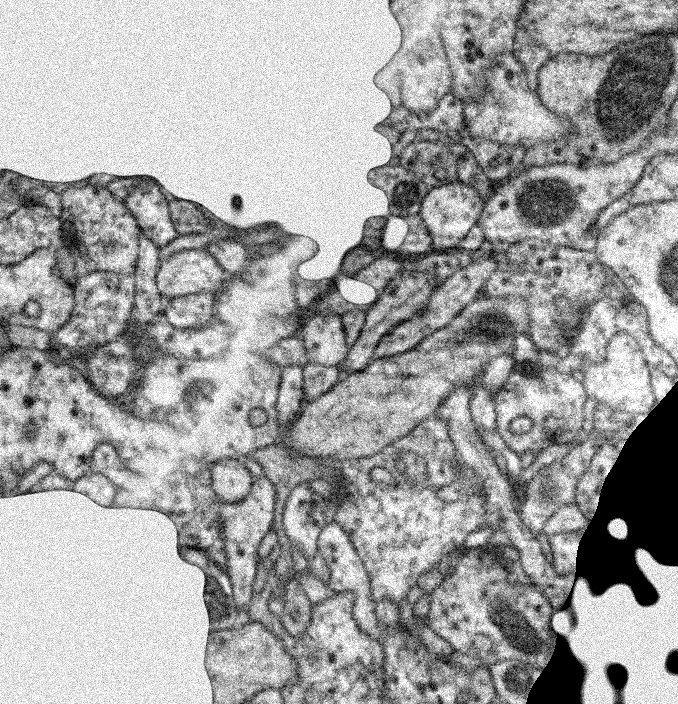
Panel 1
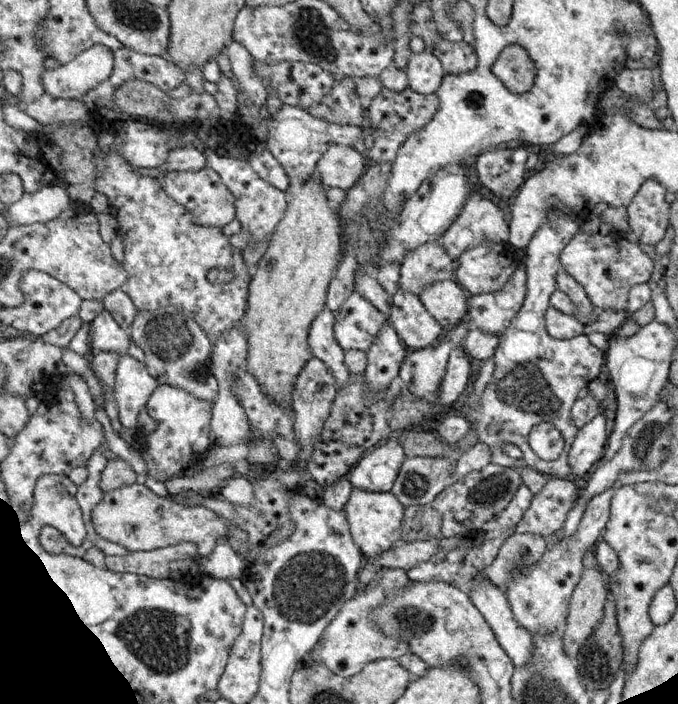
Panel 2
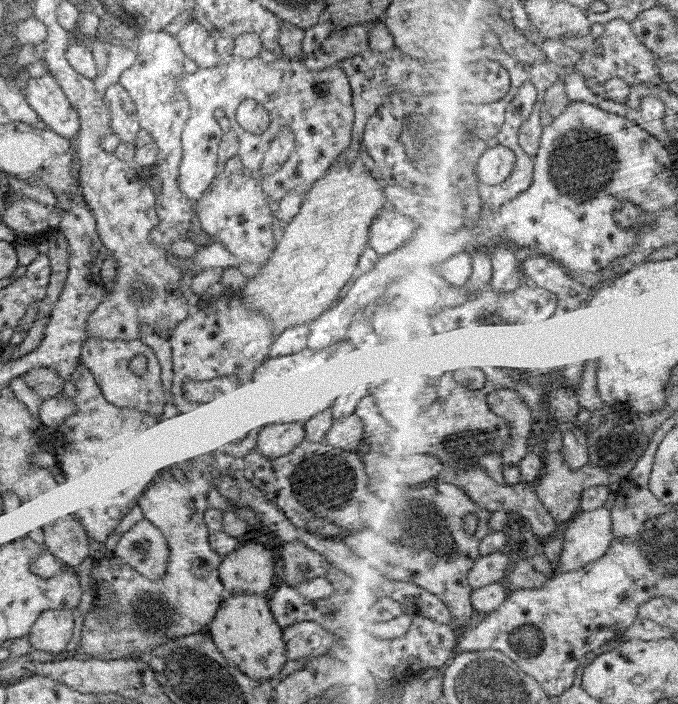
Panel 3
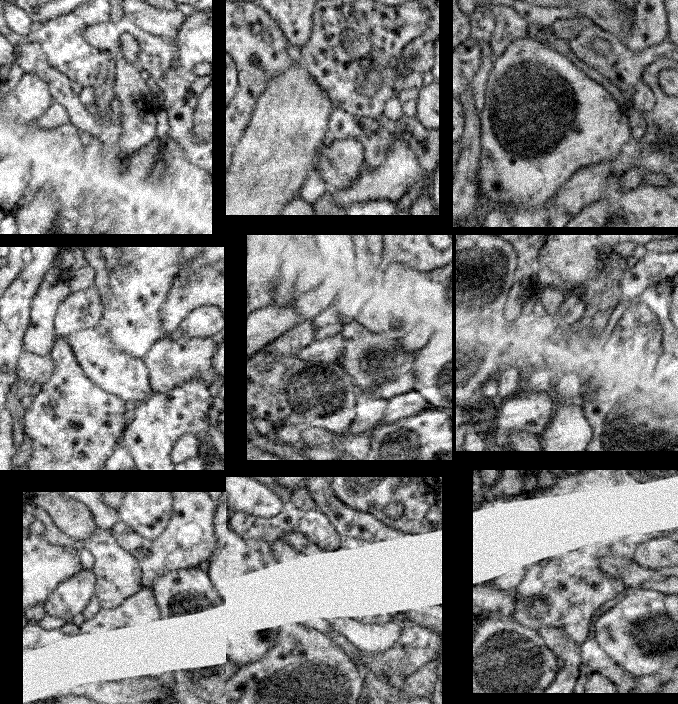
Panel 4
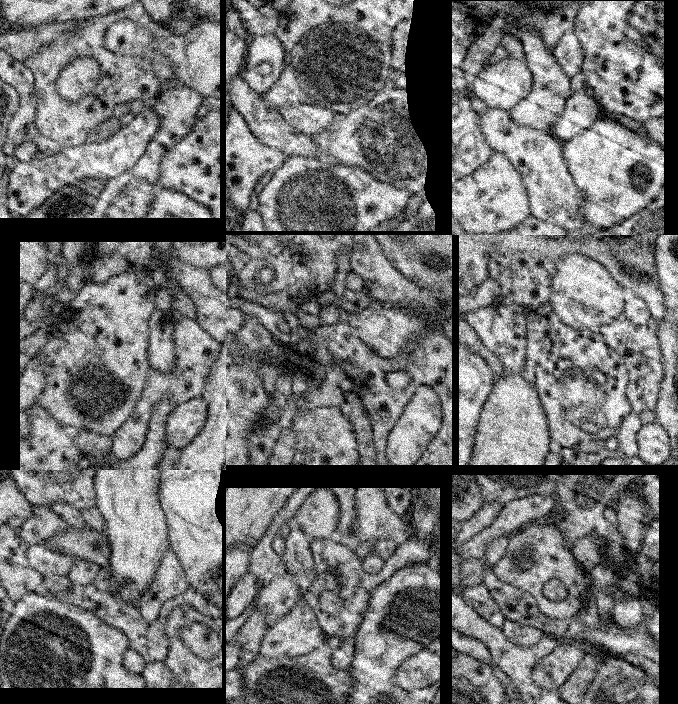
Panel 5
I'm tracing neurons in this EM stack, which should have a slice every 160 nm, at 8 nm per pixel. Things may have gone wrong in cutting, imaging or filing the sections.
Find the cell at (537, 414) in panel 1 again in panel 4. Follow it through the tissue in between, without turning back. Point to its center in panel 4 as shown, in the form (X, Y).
(125, 376)

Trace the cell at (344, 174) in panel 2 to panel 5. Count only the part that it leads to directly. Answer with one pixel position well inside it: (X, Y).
(318, 517)

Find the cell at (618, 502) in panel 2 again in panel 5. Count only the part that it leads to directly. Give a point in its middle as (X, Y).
(623, 700)

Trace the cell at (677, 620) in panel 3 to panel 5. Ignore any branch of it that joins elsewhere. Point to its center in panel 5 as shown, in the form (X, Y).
(313, 120)

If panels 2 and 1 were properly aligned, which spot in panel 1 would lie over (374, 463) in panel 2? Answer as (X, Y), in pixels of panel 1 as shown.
(411, 240)

